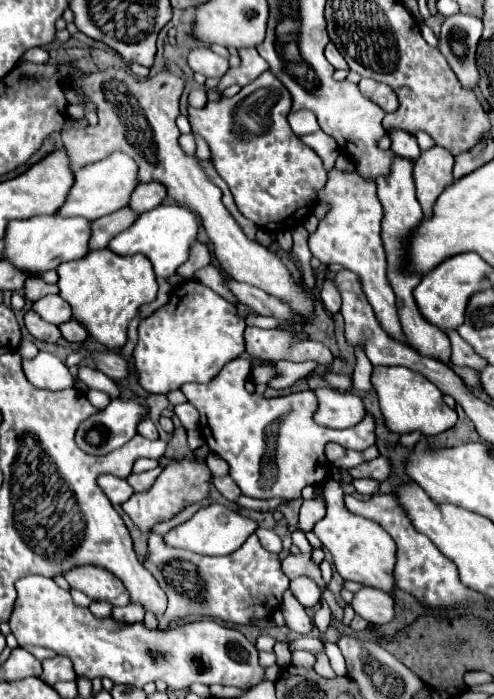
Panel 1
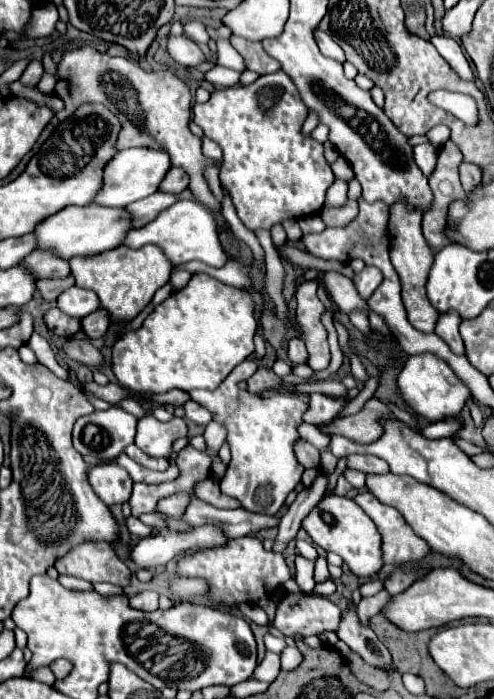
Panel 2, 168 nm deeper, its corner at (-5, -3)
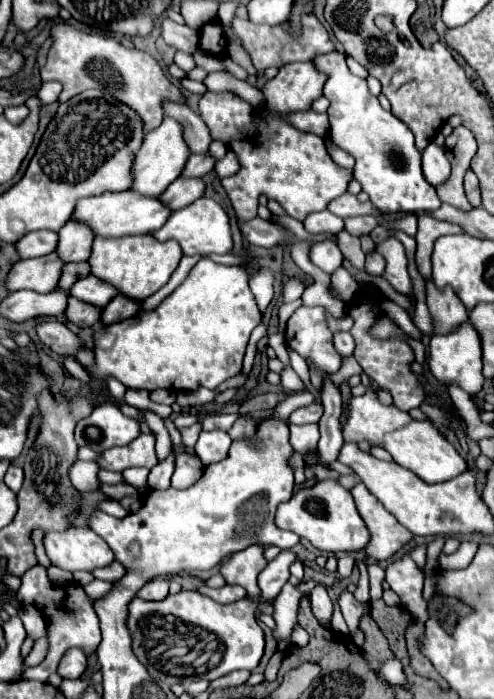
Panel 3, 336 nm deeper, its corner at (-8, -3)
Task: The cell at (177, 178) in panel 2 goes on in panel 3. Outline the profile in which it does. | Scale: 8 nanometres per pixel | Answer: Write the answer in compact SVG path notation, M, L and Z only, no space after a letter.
M210 152L192 154L190 160L188 160L188 164L186 164L186 168L184 168L184 172L182 172L182 176L192 176L192 178L194 178L194 176L196 176L196 178L206 176L208 172L212 172L214 164L216 164L216 160L210 156Z

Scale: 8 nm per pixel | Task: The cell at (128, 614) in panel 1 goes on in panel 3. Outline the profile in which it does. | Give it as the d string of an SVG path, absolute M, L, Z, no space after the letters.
M156 578L150 580L144 588L140 588L138 596L144 600L164 600L170 590L170 580L168 578Z

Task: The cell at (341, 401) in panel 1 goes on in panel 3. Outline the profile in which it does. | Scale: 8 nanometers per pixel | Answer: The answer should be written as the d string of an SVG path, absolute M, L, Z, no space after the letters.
M310 404L304 408L298 408L290 414L290 424L316 424L322 416L322 406L320 404Z

